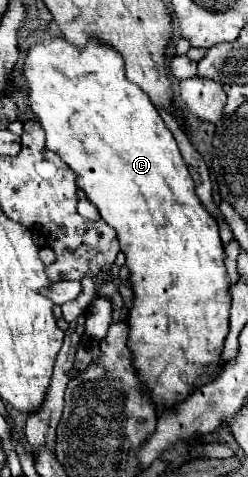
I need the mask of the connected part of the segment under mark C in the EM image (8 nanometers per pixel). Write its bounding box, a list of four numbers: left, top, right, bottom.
[23,37,231,409]

